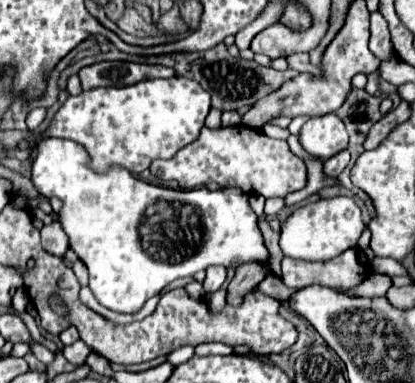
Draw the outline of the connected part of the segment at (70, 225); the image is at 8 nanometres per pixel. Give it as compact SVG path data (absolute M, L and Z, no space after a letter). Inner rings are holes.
M46 139L38 145L38 157L32 163L32 183L44 197L58 197L62 201L58 221L68 235L68 247L86 265L90 275L88 287L96 299L118 313L138 311L174 279L192 277L206 267L238 267L248 261L268 259L258 217L248 205L248 195L238 189L208 191L206 187L200 187L174 191L144 183L120 167L112 167L106 175L98 175L86 167L86 151L68 139Z

